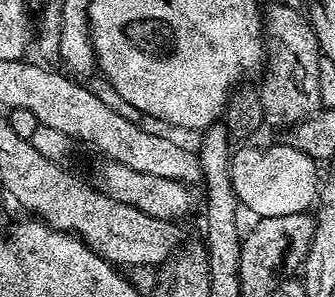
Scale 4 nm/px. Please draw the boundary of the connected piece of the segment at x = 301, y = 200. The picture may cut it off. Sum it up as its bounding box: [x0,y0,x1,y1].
[230,142,319,218]

